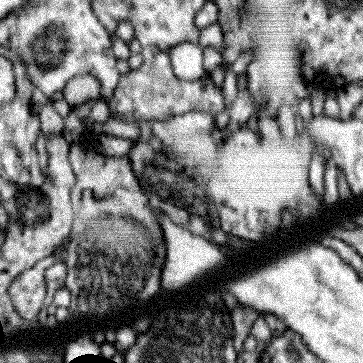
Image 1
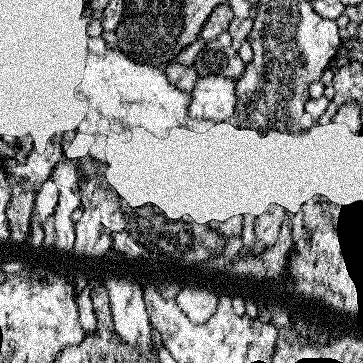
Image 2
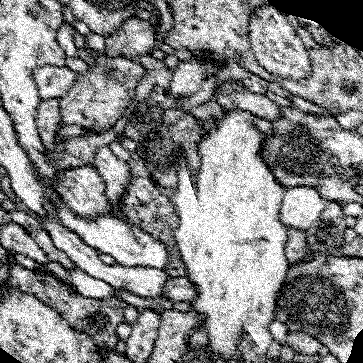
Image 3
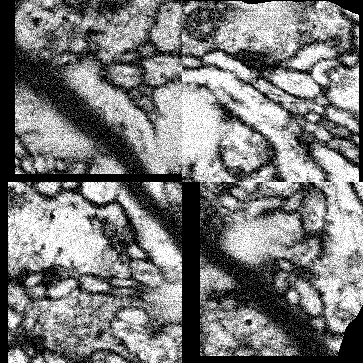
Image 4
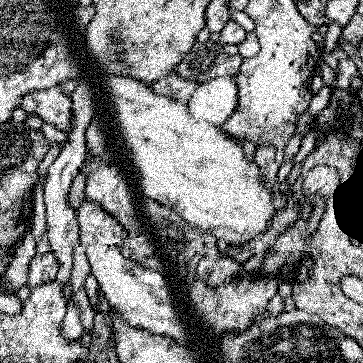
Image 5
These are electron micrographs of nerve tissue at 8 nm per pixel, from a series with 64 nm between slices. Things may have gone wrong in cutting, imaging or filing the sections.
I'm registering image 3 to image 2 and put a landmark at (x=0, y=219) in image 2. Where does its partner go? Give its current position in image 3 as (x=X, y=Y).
(x=61, y=318)

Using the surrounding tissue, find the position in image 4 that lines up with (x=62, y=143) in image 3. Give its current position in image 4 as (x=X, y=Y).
(x=294, y=183)

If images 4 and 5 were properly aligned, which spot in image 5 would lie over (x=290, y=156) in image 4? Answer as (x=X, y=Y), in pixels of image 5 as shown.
(x=129, y=277)

